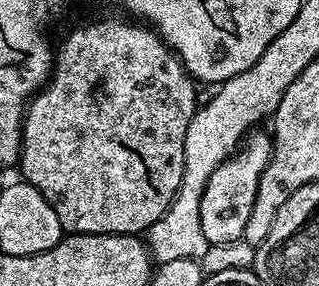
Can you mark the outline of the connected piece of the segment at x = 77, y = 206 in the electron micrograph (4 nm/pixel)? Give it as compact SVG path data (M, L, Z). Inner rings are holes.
M102 17L99 21L90 21L87 25L82 25L79 29L74 29L62 41L62 46L57 46L54 64L50 70L50 79L30 98L26 107L26 116L22 119L22 151L20 154L20 173L21 180L26 181L32 187L36 187L40 191L40 195L44 195L44 199L48 199L48 203L52 207L52 211L56 211L56 219L60 219L63 230L67 234L72 233L125 233L127 235L142 235L146 230L152 227L152 223L156 223L168 211L168 207L172 203L172 199L176 195L176 191L182 182L184 175L184 134L188 132L188 123L192 119L196 108L196 102L199 100L195 82L192 80L186 68L178 60L177 53L166 48L165 44L149 28L139 27L137 24L125 25L122 21L117 21L114 17Z

